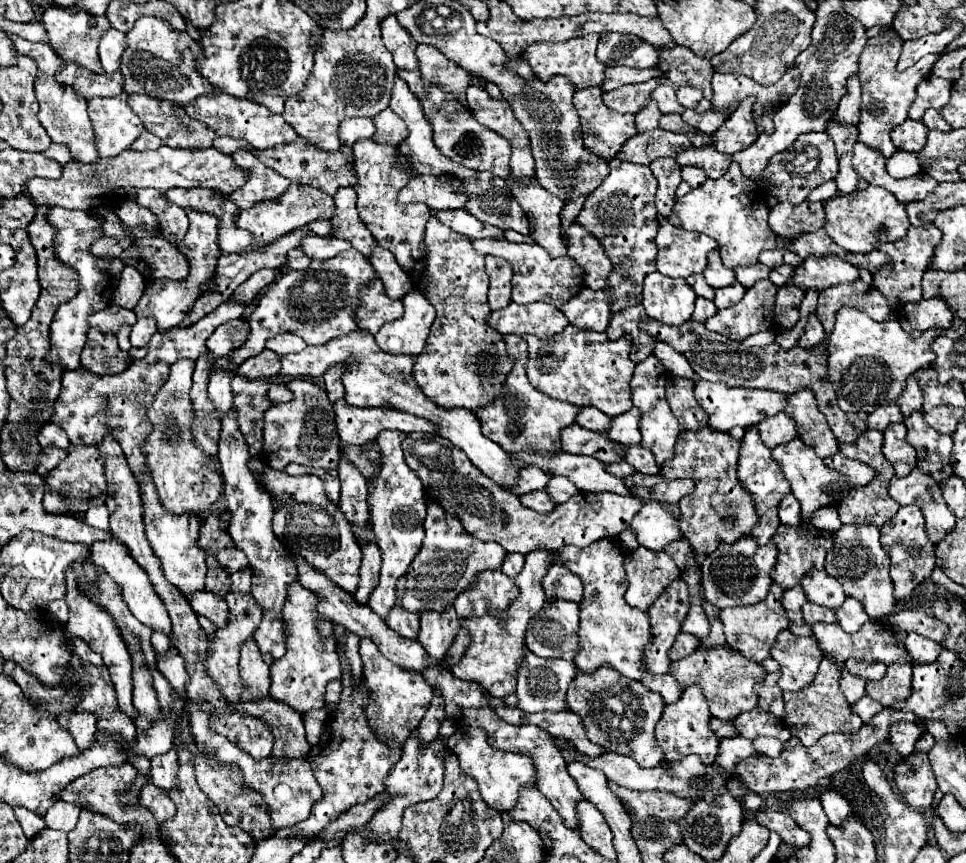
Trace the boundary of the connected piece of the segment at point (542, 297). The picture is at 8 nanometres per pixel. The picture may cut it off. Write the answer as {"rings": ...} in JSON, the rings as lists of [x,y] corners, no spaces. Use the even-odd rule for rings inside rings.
{"rings":[[[475,239],[473,247],[483,255],[495,255],[503,257],[513,265],[513,301],[519,305],[543,301],[551,303],[557,309],[563,307],[569,299],[579,295],[579,291],[585,287],[583,281],[583,267],[569,255],[563,257],[551,257],[543,247],[539,245],[517,245],[507,239]]]}

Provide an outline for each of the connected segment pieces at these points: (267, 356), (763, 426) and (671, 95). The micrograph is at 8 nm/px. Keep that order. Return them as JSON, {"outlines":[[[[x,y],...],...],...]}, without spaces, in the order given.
{"outlines":[[[[265,349],[263,353],[247,359],[239,369],[237,375],[245,379],[265,379],[279,373],[279,355]]],[[[785,411],[763,419],[763,423],[759,423],[757,427],[759,427],[759,433],[763,435],[763,441],[767,441],[771,449],[799,437],[799,429],[797,429],[795,419],[789,417]]],[[[661,83],[653,93],[651,97],[657,101],[661,113],[683,113],[685,107],[677,101],[677,93],[675,93],[675,87],[671,87],[669,83]]]]}

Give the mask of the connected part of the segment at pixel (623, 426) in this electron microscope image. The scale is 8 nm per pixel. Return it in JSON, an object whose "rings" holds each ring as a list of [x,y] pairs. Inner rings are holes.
{"rings":[[[633,407],[627,413],[615,417],[615,423],[611,423],[611,431],[607,435],[611,435],[611,439],[619,439],[619,443],[639,445],[641,443],[639,419],[641,419],[641,411]]]}

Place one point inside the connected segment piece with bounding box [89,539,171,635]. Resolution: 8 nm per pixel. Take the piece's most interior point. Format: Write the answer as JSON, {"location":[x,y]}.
{"location":[143,603]}

